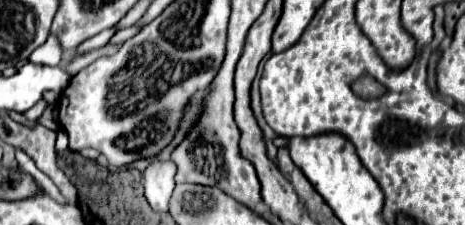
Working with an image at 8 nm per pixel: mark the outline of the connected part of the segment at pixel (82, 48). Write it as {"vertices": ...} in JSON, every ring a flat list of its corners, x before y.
{"vertices":[[109,28,109,30,103,30,101,34,97,34,97,36,85,40,83,44,79,44,79,48,75,50,75,54,87,54,87,52,91,52,91,50,97,50,97,48,105,46,105,44,109,42,109,38,113,36,113,32,115,32,115,30]]}

